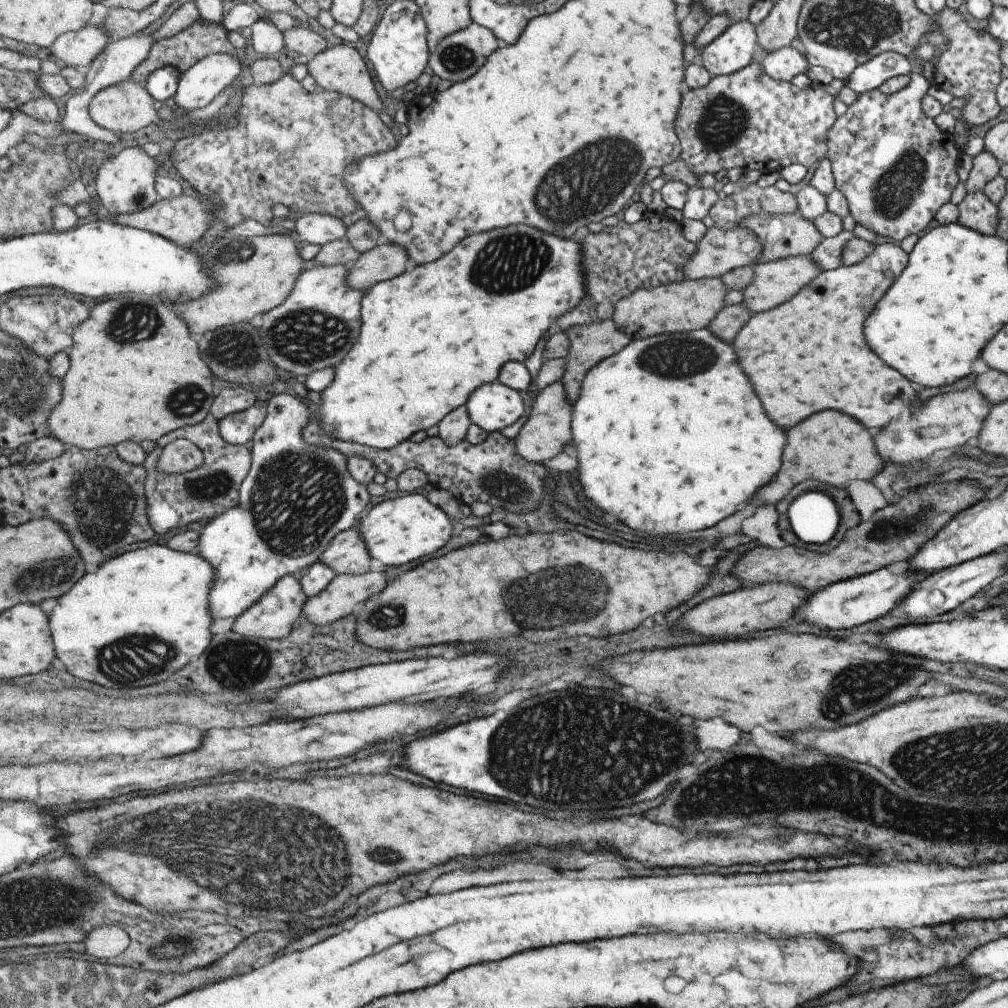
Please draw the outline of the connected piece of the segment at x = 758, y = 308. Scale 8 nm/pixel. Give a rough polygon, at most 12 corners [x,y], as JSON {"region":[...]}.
{"region":[[811,256],[756,264],[741,290],[752,315],[786,302],[822,272]]}

